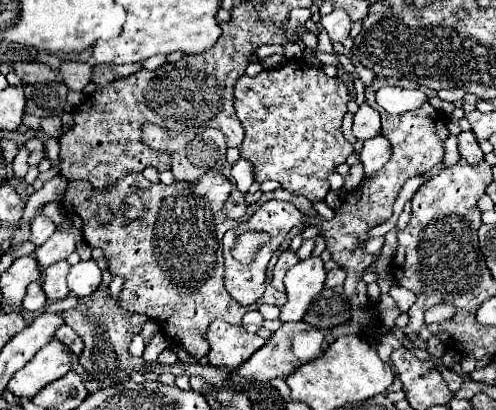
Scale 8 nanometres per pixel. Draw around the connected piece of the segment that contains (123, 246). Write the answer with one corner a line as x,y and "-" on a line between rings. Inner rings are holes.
206,171
196,183
150,183
142,173
132,173
124,177
110,191
96,191
88,181
68,181
66,193
62,195
64,215
72,217
72,223
86,233
86,243
90,247
100,247
110,263
110,273
124,279
124,287
118,304
128,311
144,313
156,323
168,339
178,341
190,355
204,357
208,353
206,329
212,321
224,319
232,325
242,325
242,317
248,307
236,303
224,287
224,261
220,251
220,239
230,229
230,219
222,215
222,205
230,195
230,181
218,171
-
108,207
114,215
110,223
100,223
96,211

